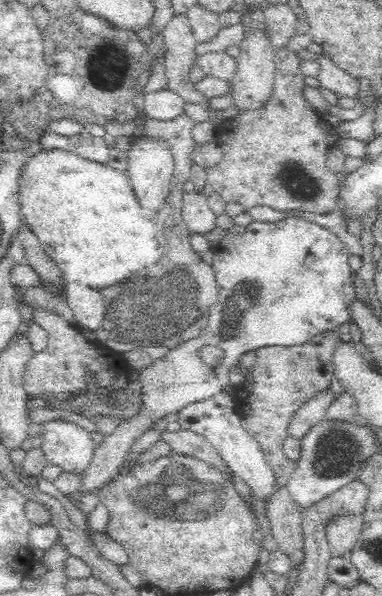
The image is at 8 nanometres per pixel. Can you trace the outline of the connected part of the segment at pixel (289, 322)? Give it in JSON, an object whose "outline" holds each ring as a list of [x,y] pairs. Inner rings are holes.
{"outline":[[[289,215],[277,222],[254,220],[246,227],[235,225],[228,228],[219,244],[211,249],[211,268],[218,299],[206,315],[208,326],[197,337],[170,350],[166,357],[155,360],[152,367],[137,371],[140,405],[134,415],[123,419],[112,435],[102,436],[102,442],[95,447],[90,467],[82,472],[85,482],[78,493],[96,490],[120,475],[120,467],[132,453],[132,445],[162,417],[177,415],[187,405],[222,392],[230,384],[230,371],[237,367],[244,354],[264,347],[303,345],[316,335],[352,321],[350,308],[356,301],[356,286],[348,264],[351,253],[338,236],[324,226],[307,221],[300,215]]]}

